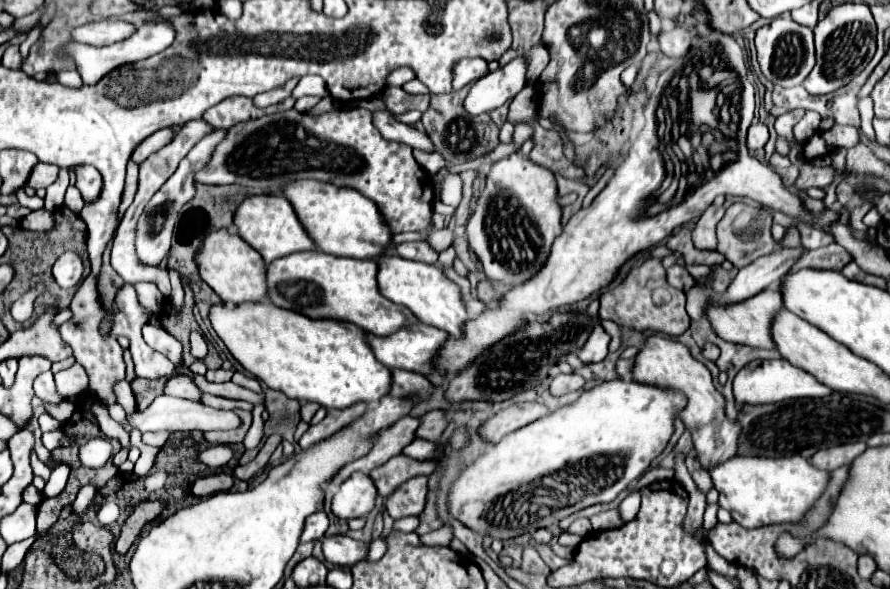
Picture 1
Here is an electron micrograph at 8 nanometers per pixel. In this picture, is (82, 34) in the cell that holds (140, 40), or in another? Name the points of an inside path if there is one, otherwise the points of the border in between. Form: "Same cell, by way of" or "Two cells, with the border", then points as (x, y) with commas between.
Two cells, with the border (72, 40), (77, 43), (102, 47), (127, 40), (127, 37), (130, 37), (136, 31)

